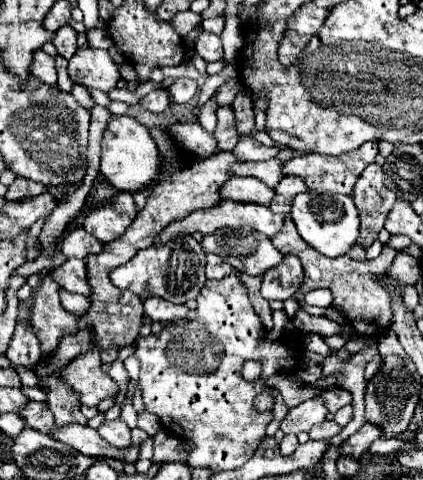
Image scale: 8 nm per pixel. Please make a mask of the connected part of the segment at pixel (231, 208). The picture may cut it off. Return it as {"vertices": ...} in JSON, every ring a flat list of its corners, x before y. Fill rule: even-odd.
{"vertices":[[222,200,216,208,210,208,210,210,196,210,192,212,190,216,186,216,184,220,178,220,178,222,172,222,158,238,156,238,156,246,158,244,164,244,168,242,170,238,178,236,178,234,194,234,194,232,202,232,202,234,212,234,214,230,218,228,238,228,238,226,250,226,262,234,266,234,268,238,276,236,282,226,284,226,284,216,282,214,274,214,268,206,260,206,260,204,242,204,242,202,232,202,232,200]]}

